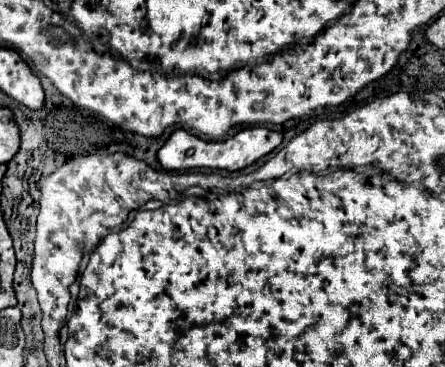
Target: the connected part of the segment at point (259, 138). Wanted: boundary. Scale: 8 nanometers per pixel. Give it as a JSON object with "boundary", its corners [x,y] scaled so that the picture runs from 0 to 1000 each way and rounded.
{"boundary":[[[562,343],[539,354],[530,371],[499,381],[499,387],[467,387],[454,381],[418,354],[396,354],[378,387],[360,403],[355,414],[355,436],[373,463],[431,463],[431,458],[499,458],[499,463],[544,463],[553,452],[562,452],[566,441],[575,441],[580,431],[598,425],[602,414],[611,414],[620,398],[629,398],[634,387],[634,365],[602,354],[593,343]]]}

